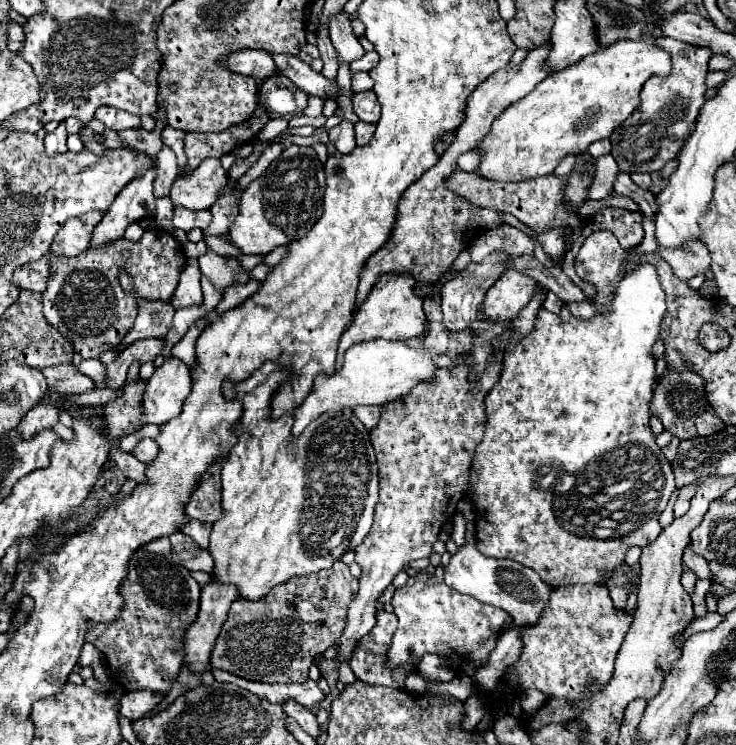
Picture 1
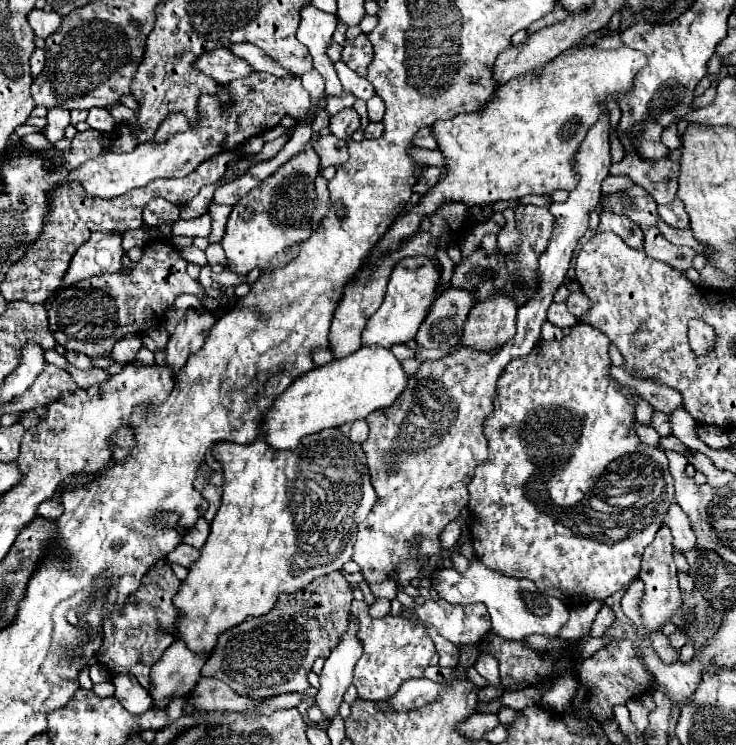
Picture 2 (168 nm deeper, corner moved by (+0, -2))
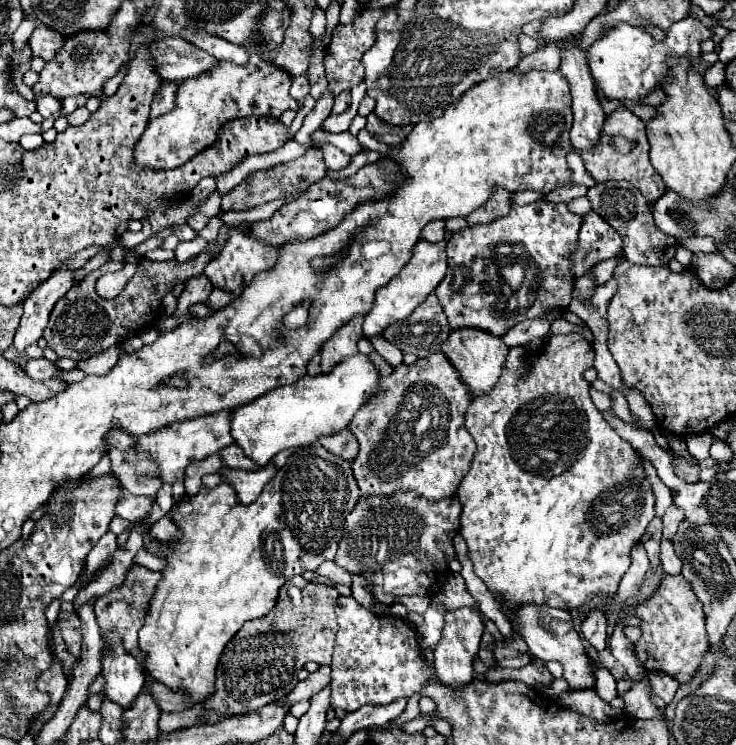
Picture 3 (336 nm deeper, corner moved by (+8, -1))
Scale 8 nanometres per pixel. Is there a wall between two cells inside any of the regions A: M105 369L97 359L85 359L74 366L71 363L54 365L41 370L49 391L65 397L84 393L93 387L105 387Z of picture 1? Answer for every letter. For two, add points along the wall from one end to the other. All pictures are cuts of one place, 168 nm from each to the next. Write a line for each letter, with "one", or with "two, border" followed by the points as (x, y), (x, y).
A: two, border (75, 368), (85, 374), (95, 386)

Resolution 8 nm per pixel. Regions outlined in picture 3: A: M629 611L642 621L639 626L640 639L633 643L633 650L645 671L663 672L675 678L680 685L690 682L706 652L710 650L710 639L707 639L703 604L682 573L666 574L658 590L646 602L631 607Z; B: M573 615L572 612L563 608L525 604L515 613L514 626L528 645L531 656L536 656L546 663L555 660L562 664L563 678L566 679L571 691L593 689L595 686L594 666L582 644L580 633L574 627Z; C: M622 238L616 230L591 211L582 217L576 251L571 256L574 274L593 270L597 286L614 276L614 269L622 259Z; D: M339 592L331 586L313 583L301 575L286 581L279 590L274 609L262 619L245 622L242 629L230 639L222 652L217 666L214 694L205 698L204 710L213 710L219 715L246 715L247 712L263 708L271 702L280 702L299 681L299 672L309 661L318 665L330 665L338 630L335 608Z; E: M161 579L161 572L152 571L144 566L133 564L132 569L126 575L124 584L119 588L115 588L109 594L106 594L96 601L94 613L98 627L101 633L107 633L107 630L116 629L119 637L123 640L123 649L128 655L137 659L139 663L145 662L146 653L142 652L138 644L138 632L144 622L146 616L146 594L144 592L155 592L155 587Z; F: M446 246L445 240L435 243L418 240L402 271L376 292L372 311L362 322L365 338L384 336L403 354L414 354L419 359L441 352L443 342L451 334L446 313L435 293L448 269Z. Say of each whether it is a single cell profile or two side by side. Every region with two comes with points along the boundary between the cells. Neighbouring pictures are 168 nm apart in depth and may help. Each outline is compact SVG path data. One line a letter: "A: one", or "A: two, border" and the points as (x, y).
A: one
B: one
C: two, border (621, 256), (603, 259), (593, 267), (593, 270)
D: one
E: one
F: two, border (434, 293), (430, 293), (401, 320), (391, 322), (381, 332), (381, 335)

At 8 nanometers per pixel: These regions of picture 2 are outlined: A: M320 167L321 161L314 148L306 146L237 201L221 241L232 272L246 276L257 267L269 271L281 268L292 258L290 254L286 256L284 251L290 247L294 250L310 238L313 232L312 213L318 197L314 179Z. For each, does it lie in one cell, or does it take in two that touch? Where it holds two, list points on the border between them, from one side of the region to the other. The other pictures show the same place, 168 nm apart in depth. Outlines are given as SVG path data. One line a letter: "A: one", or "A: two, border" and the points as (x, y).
A: one

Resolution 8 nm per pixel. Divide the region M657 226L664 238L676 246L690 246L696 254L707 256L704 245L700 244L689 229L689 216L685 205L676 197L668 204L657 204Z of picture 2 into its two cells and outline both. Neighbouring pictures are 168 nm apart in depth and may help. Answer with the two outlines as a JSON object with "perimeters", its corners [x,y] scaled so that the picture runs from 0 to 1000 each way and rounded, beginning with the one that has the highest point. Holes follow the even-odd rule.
{"perimeters":[[[[918,264],[908,274],[893,274],[893,286],[901,298],[920,309],[936,307],[936,290],[931,275]]],[[[894,293],[893,303],[902,319],[910,326],[918,330],[938,330],[940,336],[946,337],[946,341],[961,344],[957,329],[944,321],[940,309],[920,309],[901,298],[899,293]]]]}

